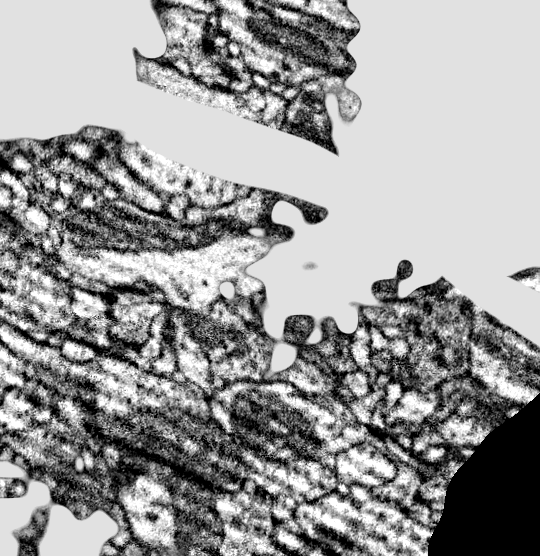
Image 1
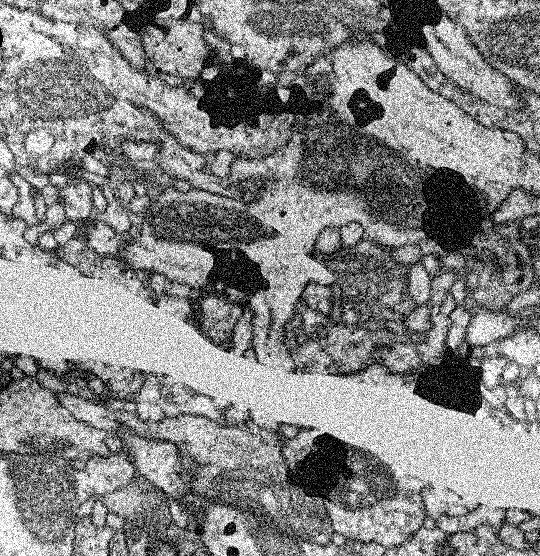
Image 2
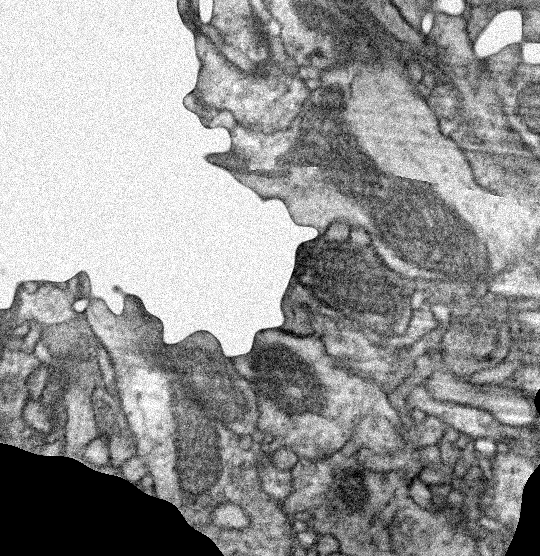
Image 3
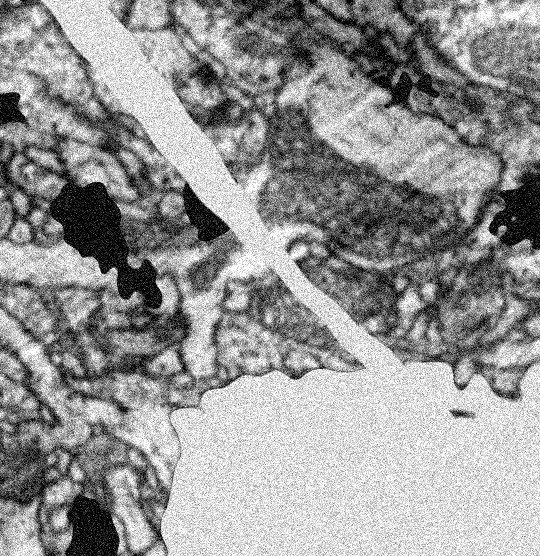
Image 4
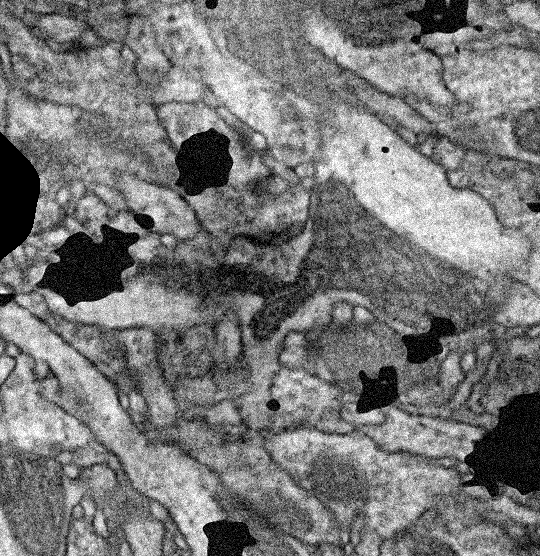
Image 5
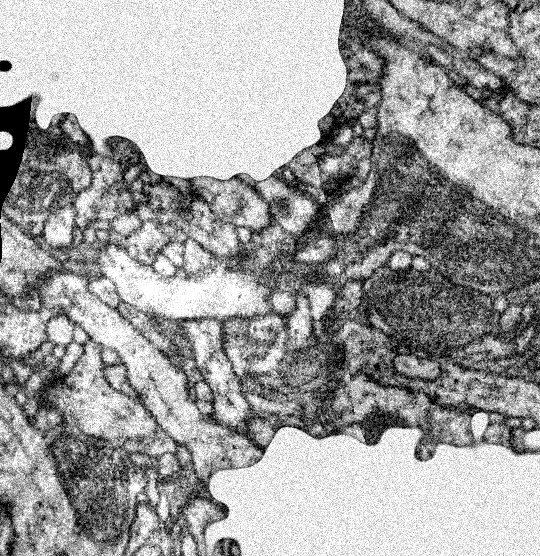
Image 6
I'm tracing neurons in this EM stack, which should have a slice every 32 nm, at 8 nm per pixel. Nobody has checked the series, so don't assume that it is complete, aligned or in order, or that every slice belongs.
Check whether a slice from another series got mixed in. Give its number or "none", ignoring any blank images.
none

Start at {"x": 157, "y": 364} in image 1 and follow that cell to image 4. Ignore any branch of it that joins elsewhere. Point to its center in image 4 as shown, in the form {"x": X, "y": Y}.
{"x": 168, "y": 362}

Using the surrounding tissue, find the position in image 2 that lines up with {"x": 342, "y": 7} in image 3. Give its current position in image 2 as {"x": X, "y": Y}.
{"x": 297, "y": 1}

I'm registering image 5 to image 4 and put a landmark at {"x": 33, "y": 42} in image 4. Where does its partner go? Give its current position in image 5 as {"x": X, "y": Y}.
{"x": 107, "y": 82}

